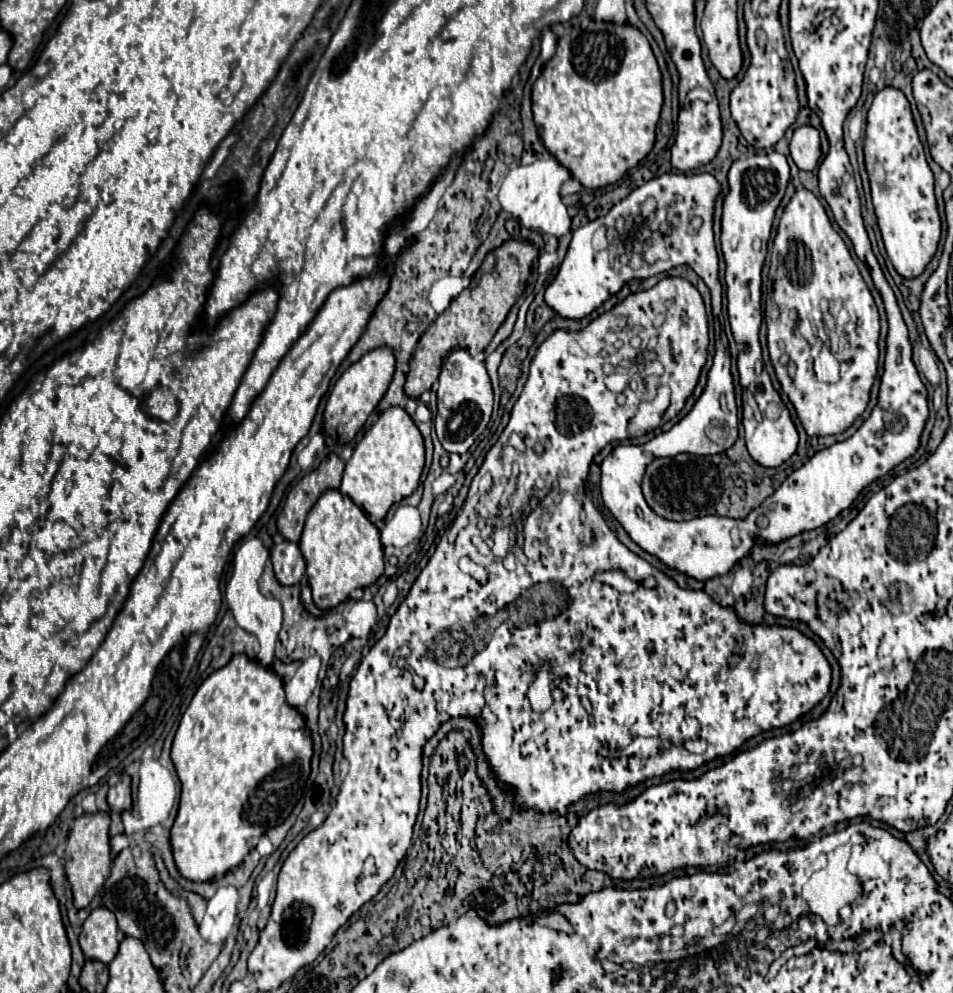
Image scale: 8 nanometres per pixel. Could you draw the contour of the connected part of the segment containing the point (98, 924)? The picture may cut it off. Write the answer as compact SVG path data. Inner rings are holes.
M96 908L82 924L78 936L80 948L86 960L98 960L110 964L118 952L118 924L110 910Z

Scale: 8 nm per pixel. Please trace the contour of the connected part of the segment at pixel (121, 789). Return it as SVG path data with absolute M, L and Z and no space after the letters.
M120 774L118 784L114 784L108 790L106 802L108 802L110 810L114 810L118 814L132 808L132 794L130 794L130 778L128 778L128 774Z

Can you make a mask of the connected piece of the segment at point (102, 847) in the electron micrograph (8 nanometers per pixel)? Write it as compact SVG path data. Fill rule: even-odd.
M108 814L80 816L74 820L72 830L68 834L66 850L64 850L64 868L66 868L66 878L70 882L70 888L72 888L76 908L88 906L90 900L96 896L96 892L104 886L106 878L110 876L112 858L110 858L108 826L110 826Z

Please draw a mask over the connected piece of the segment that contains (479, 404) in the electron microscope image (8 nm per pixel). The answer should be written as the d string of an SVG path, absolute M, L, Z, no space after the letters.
M454 350L442 364L436 394L438 394L438 412L434 418L436 436L446 452L464 454L484 432L492 414L494 394L484 364L476 362L466 350Z

